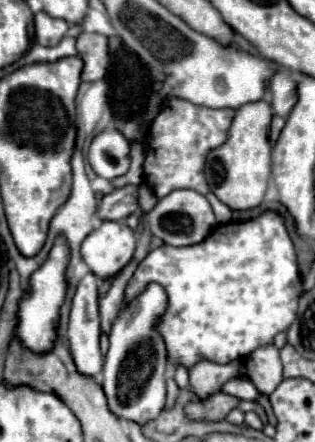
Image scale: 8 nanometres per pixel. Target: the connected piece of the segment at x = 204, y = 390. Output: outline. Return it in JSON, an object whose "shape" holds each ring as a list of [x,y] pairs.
{"shape":[[[200,361],[190,369],[190,387],[198,399],[206,399],[222,391],[222,385],[234,377],[244,373],[244,365],[240,361],[232,361],[226,365],[218,365],[212,361]]]}

